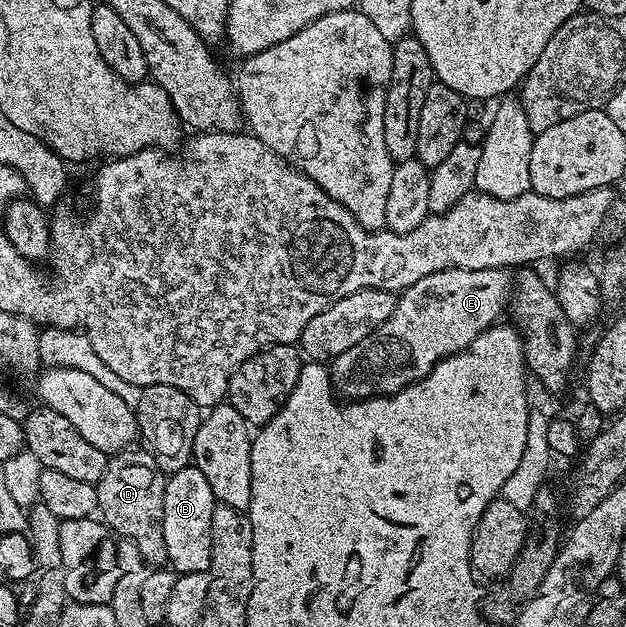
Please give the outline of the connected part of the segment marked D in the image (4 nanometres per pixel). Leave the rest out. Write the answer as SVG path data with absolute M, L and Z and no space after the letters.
M131 447L121 453L112 454L109 457L108 465L105 468L102 479L97 481L96 499L97 507L102 522L122 540L132 540L142 552L142 557L153 563L161 547L163 537L163 491L167 480L164 474L155 463L154 457L148 450Z

